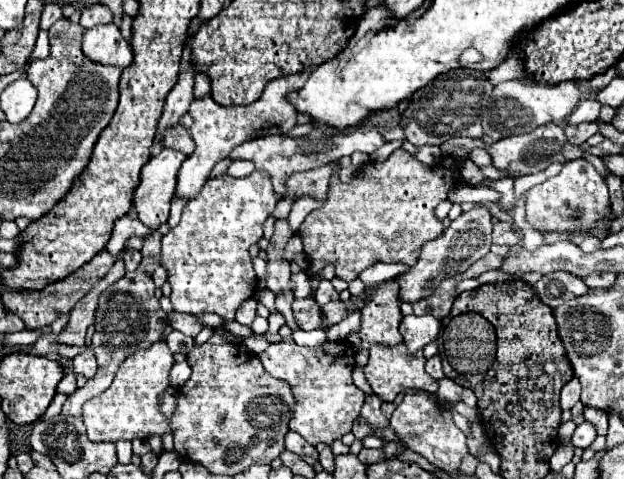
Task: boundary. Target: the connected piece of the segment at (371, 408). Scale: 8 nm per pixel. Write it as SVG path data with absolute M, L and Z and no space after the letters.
M370 393L370 395L364 397L364 405L362 405L360 415L362 415L372 427L376 427L386 441L398 441L396 433L388 427L388 417L392 415L394 409L396 409L396 403L386 403L386 401L382 401L378 395Z

